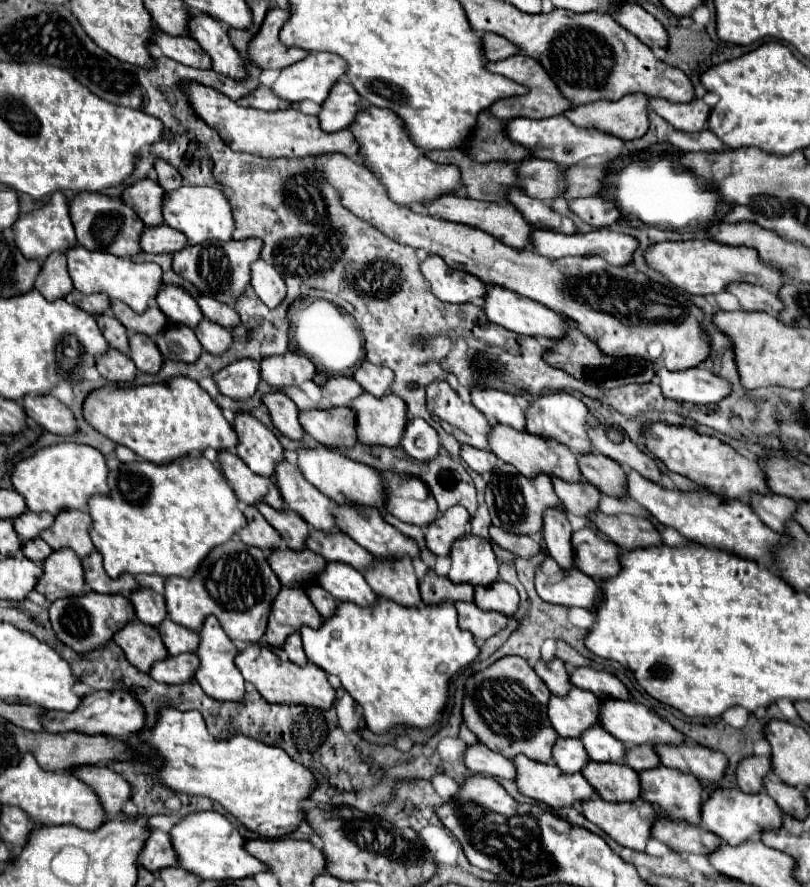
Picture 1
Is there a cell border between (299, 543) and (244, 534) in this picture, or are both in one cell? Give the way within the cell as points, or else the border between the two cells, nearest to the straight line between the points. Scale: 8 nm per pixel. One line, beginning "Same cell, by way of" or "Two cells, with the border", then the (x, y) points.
Two cells, with the border (256, 506), (257, 509), (263, 514), (263, 517), (267, 519), (267, 521), (275, 528), (275, 531), (279, 532), (280, 538), (283, 538), (285, 547)

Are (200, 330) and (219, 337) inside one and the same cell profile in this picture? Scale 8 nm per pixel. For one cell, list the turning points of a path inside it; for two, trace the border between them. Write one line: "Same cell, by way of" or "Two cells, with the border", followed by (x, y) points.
Same cell, by way of (210, 332)

